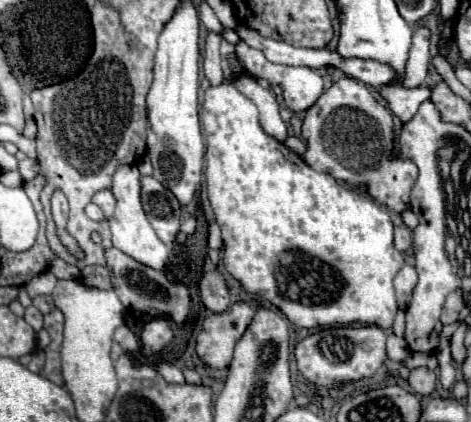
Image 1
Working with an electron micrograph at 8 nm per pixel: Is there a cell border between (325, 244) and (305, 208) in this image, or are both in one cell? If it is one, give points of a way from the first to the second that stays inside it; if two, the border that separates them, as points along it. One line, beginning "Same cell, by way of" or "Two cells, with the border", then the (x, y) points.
Same cell, by way of (326, 232), (312, 226)

